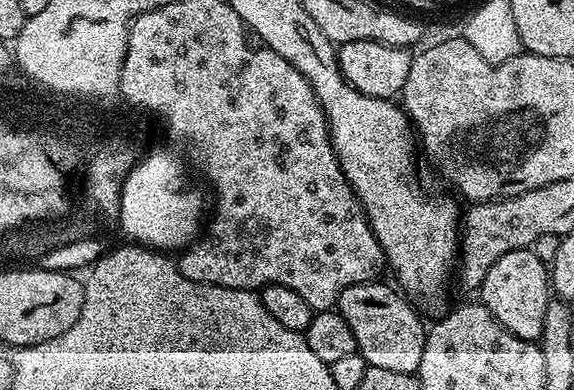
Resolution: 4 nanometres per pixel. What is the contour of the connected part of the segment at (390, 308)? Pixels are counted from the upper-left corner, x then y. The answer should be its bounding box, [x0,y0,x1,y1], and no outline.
[336,282,427,374]

